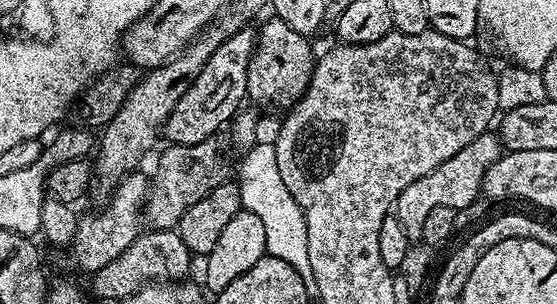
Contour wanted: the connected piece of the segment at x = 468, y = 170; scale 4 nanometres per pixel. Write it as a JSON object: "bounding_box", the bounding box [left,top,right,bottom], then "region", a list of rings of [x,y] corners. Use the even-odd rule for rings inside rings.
{"bounding_box":[396,134,504,238],"region":[[[483,134],[464,150],[460,150],[460,154],[448,158],[448,162],[444,162],[439,168],[432,170],[424,178],[412,182],[412,186],[408,186],[398,195],[396,205],[396,215],[404,226],[406,235],[411,238],[421,237],[424,218],[428,218],[428,214],[432,214],[436,206],[449,204],[459,209],[468,207],[477,198],[478,192],[480,196],[487,172],[498,163],[503,152],[504,149],[497,135]]]}

